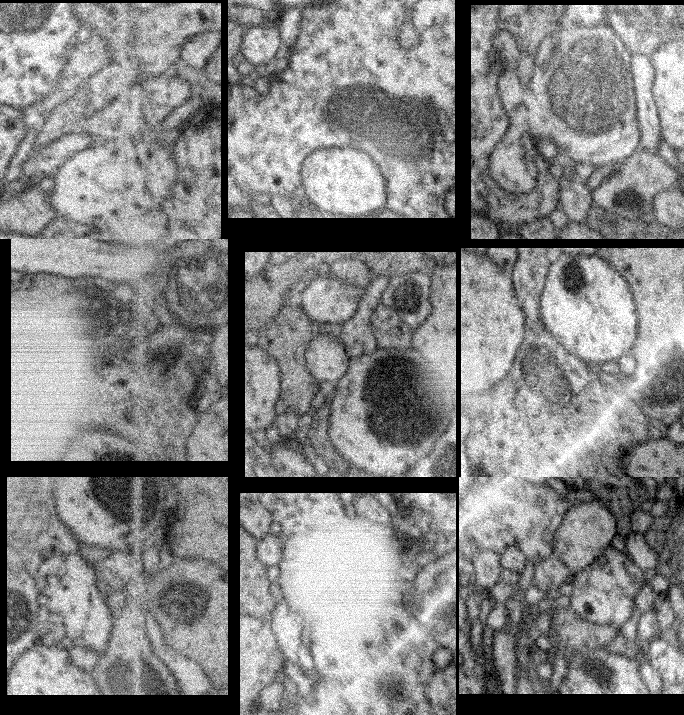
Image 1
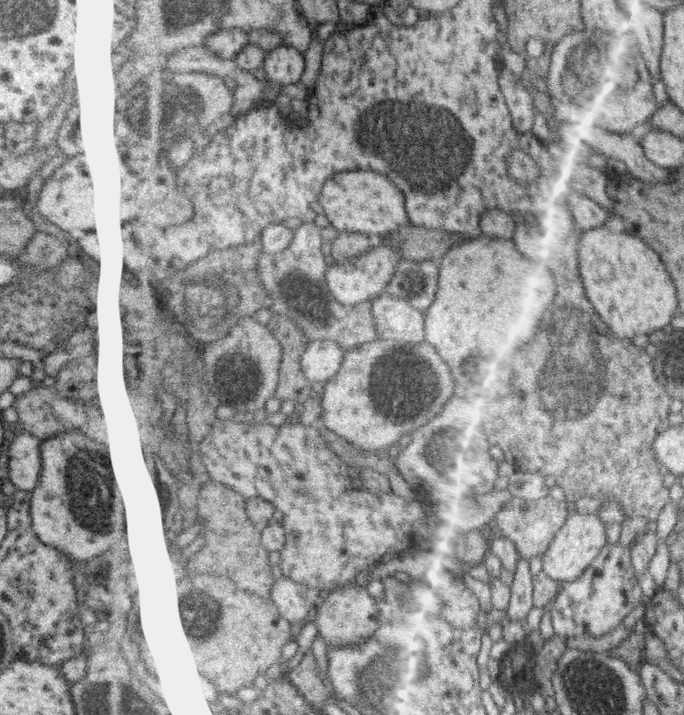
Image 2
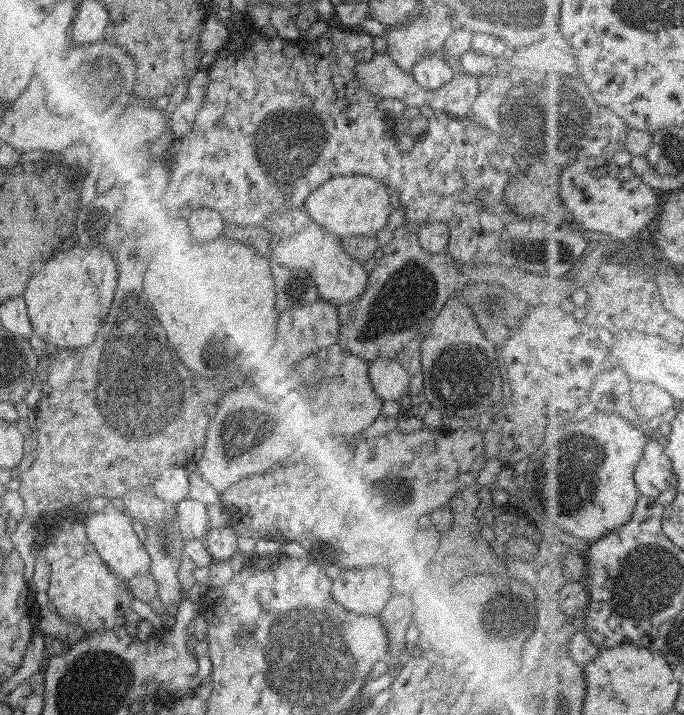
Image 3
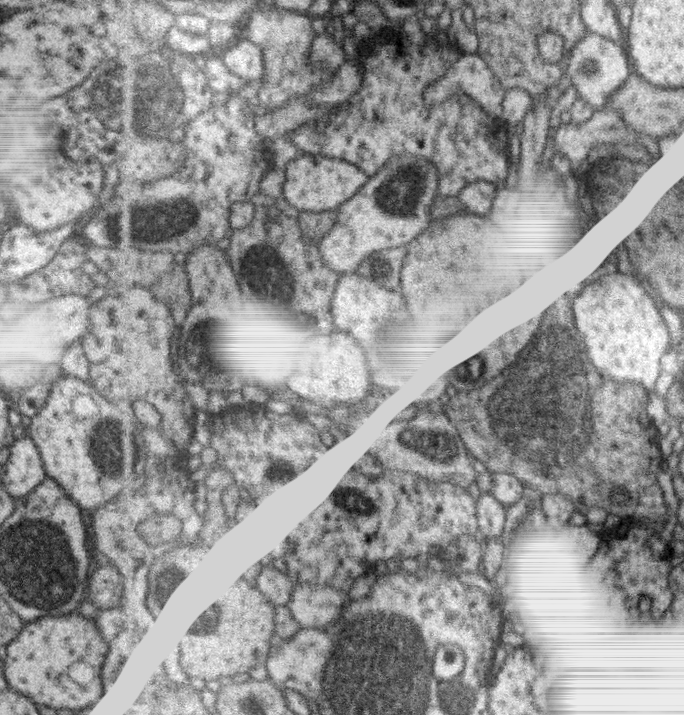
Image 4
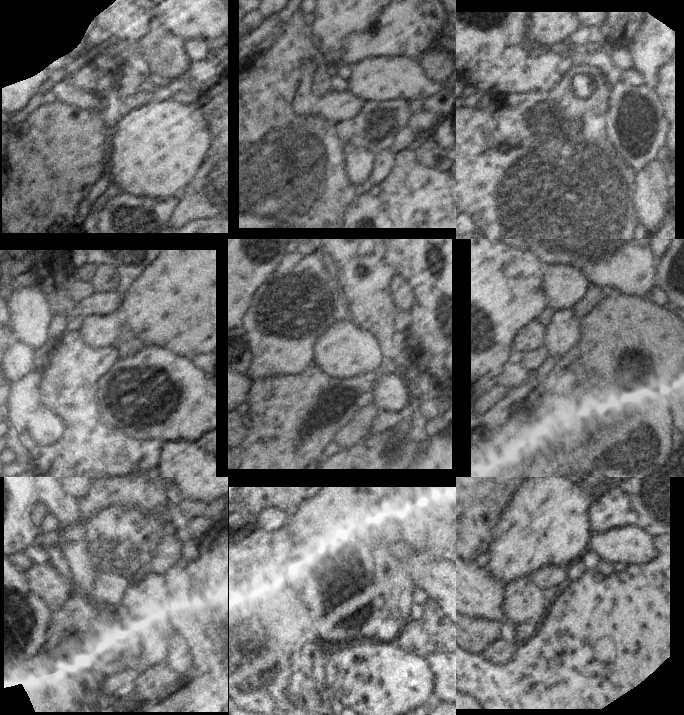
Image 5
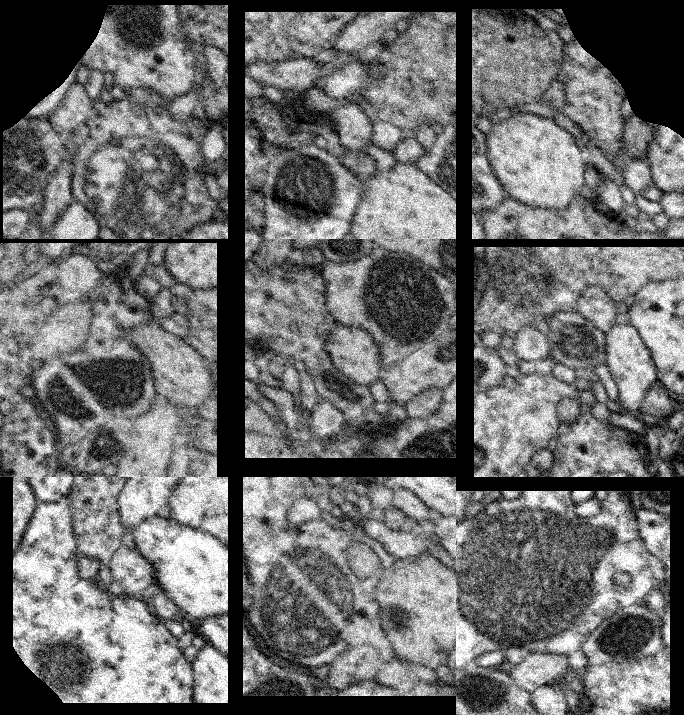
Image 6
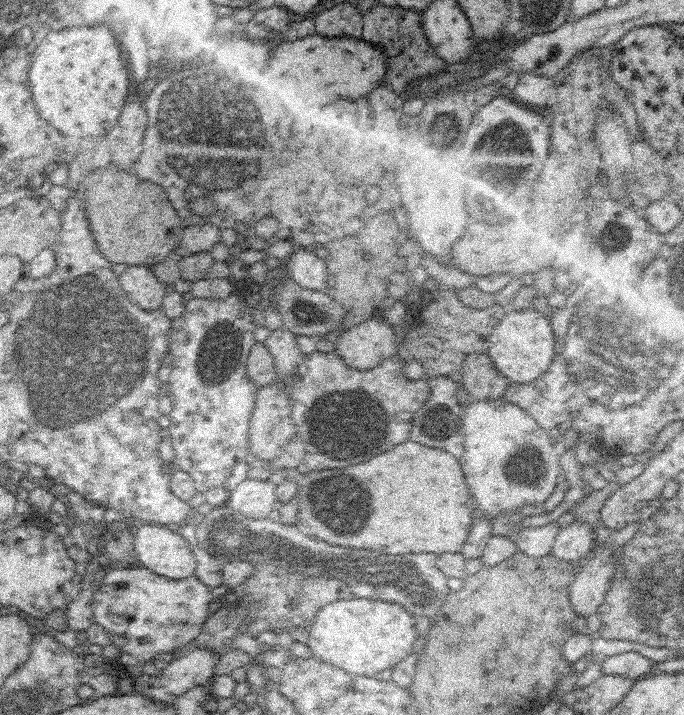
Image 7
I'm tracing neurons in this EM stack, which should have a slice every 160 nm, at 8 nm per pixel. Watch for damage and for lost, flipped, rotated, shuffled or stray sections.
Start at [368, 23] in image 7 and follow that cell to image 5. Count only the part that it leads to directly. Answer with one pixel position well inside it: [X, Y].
[435, 632]

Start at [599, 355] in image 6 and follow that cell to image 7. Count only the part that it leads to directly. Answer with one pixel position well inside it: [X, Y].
[412, 582]

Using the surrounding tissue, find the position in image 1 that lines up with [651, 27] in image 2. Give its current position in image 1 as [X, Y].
[644, 53]

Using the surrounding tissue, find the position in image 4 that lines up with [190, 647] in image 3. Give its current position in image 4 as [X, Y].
[499, 669]

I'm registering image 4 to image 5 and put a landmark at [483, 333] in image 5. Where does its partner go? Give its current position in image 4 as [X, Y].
[279, 474]

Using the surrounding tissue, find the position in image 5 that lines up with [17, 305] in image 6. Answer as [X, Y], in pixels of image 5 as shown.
[241, 662]

